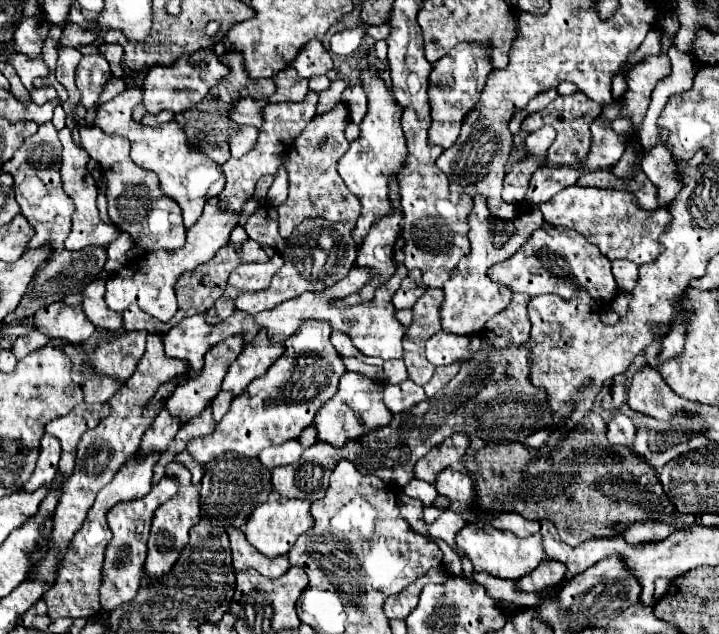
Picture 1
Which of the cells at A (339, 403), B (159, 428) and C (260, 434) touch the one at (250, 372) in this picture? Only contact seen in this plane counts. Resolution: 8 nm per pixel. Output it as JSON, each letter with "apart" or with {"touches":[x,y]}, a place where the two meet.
{"A":"apart","B":"apart","C":{"touches":[265,371]}}

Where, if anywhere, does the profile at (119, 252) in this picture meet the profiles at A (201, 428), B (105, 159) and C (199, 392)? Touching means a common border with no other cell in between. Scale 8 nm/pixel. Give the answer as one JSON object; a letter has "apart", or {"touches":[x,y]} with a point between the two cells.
{"A":"apart","B":{"touches":[129,236]},"C":"apart"}

